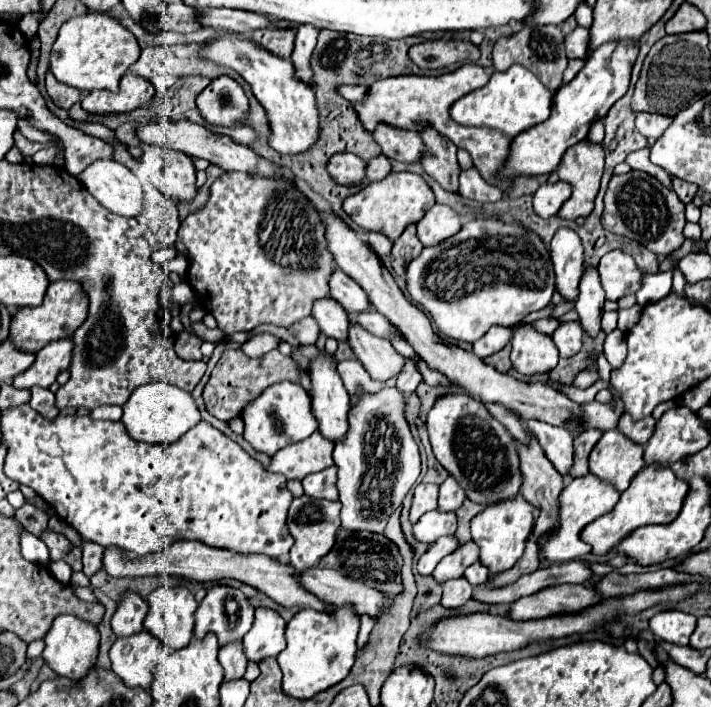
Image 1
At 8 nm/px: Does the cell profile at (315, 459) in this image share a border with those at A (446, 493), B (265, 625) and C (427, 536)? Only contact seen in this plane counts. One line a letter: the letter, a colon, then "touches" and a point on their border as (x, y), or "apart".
A: apart
B: apart
C: apart

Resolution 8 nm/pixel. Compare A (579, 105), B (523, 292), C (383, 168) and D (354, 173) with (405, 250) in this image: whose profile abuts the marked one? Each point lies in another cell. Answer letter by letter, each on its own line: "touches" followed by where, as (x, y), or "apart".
A: apart
B: touches (412, 260)
C: apart
D: apart

